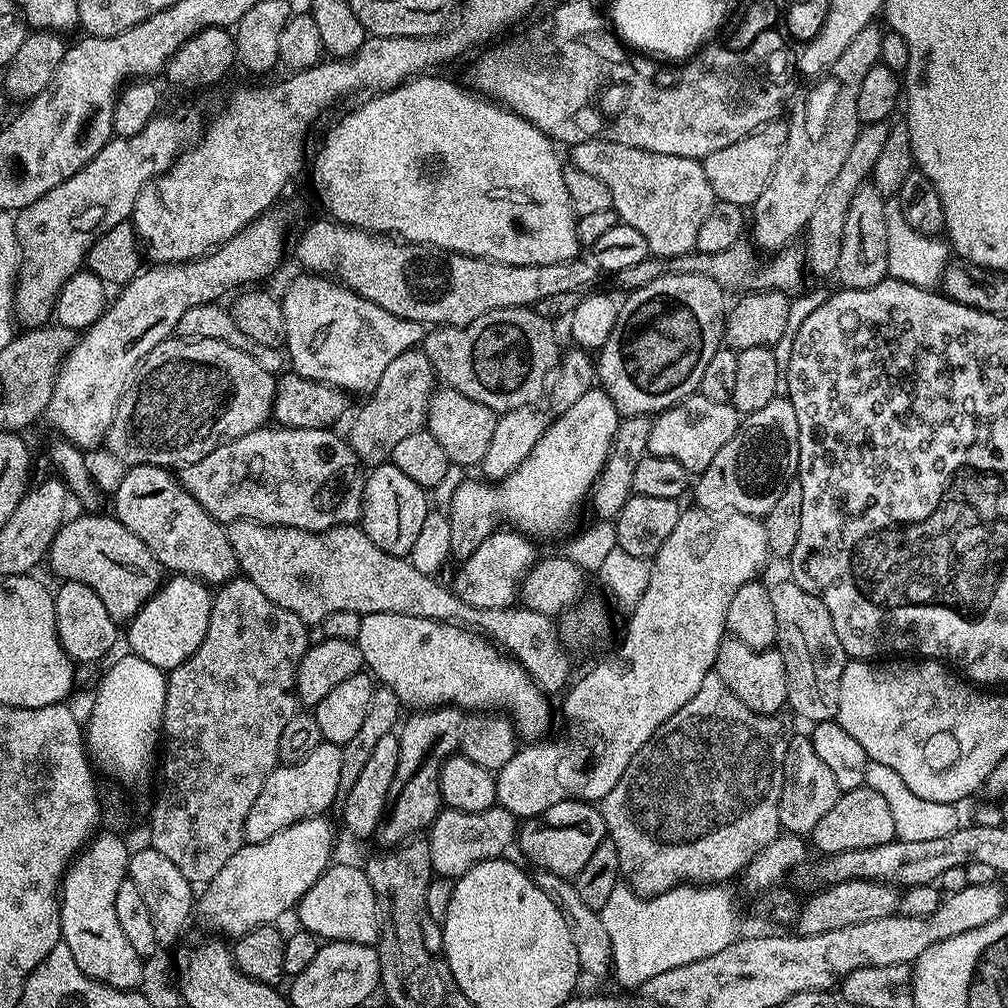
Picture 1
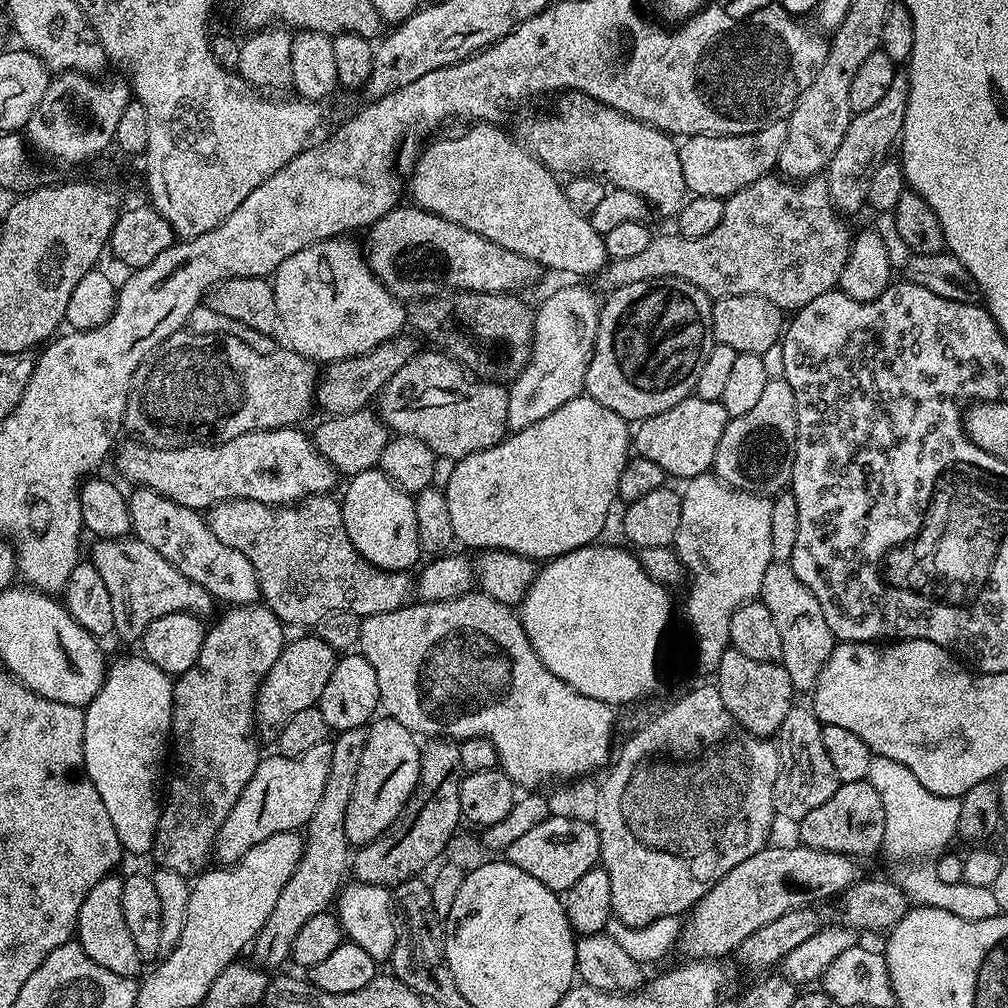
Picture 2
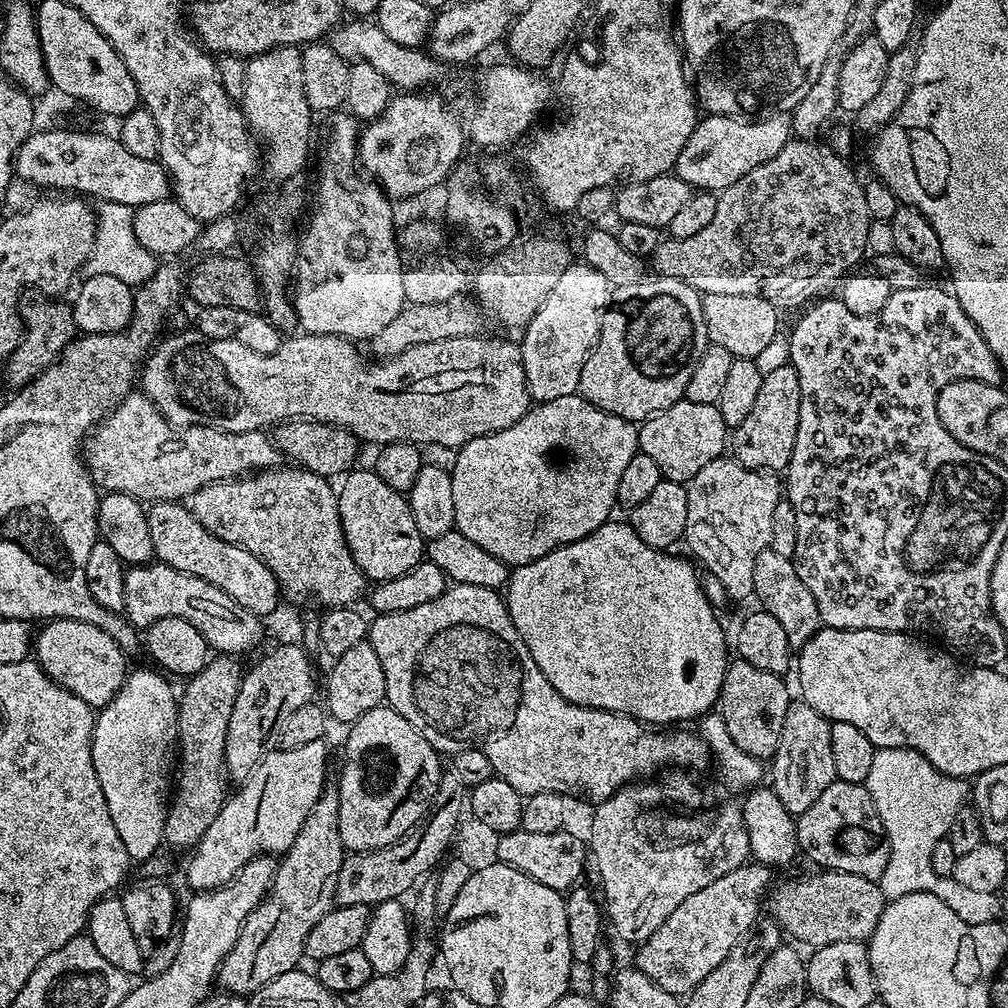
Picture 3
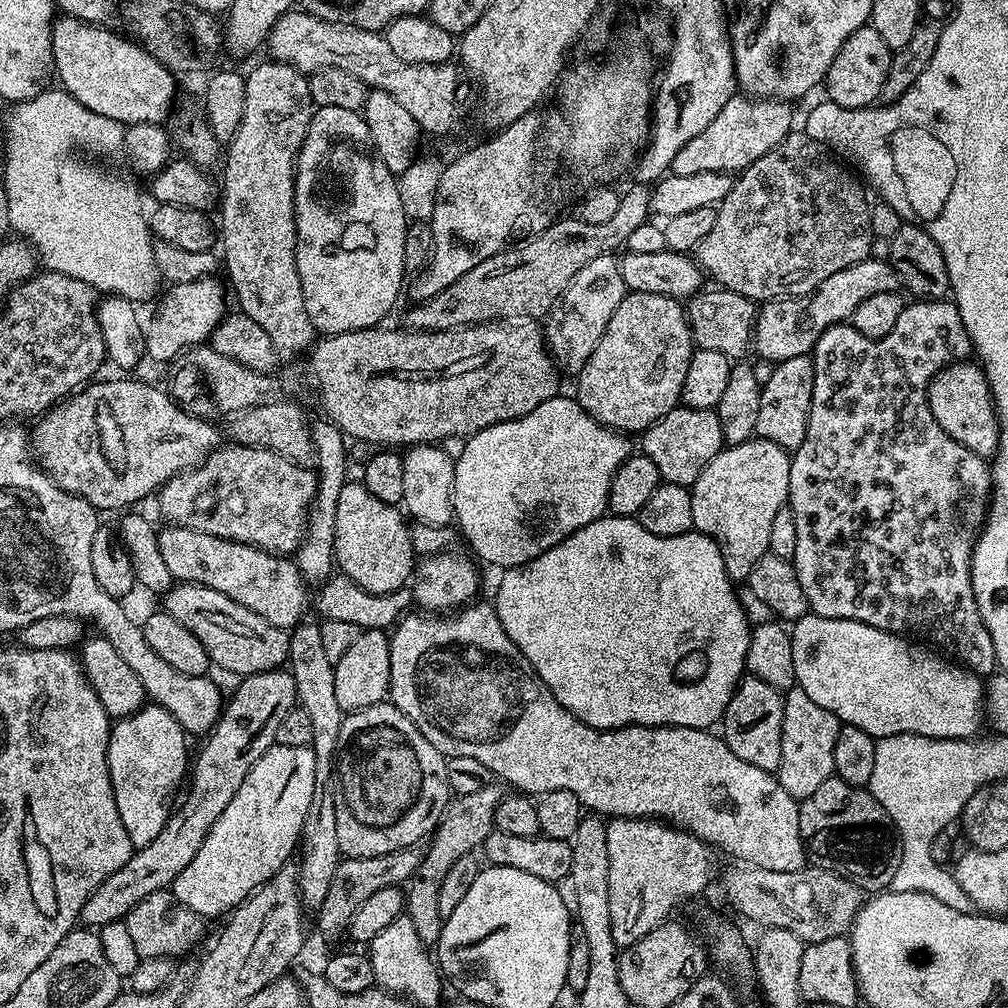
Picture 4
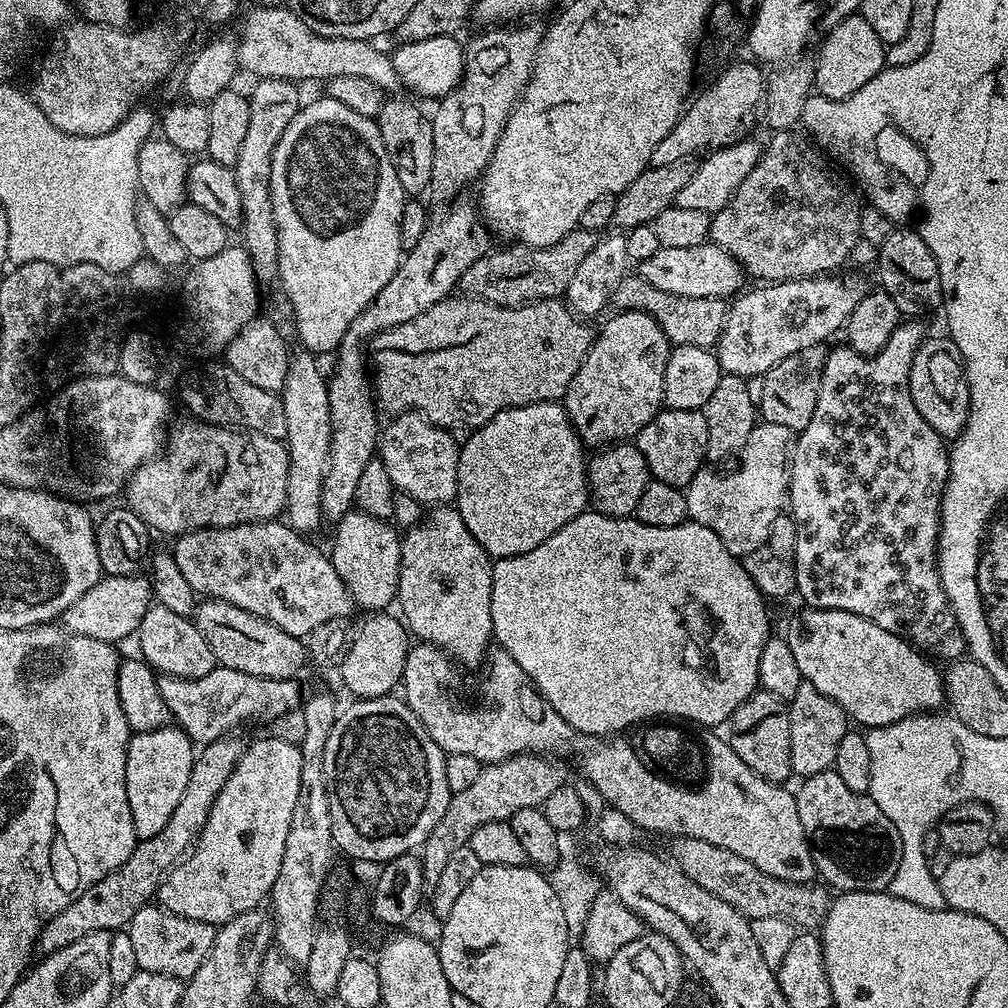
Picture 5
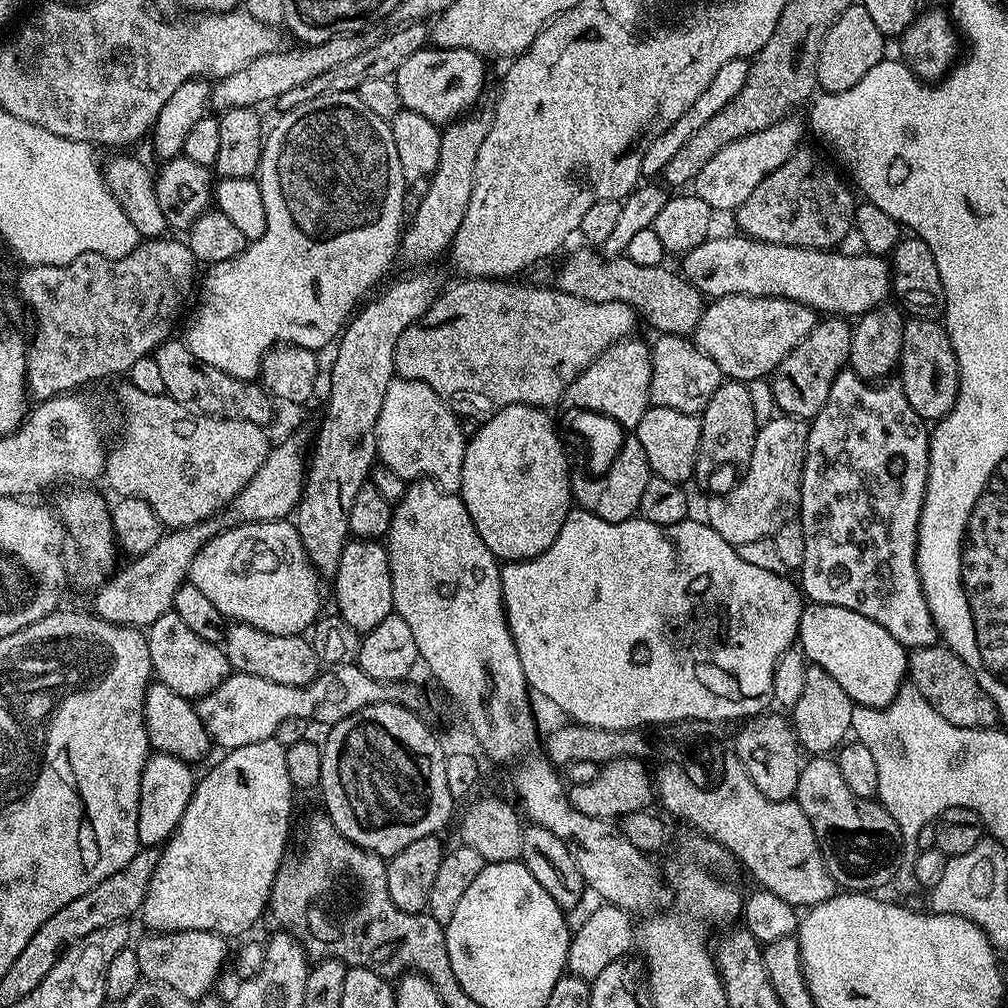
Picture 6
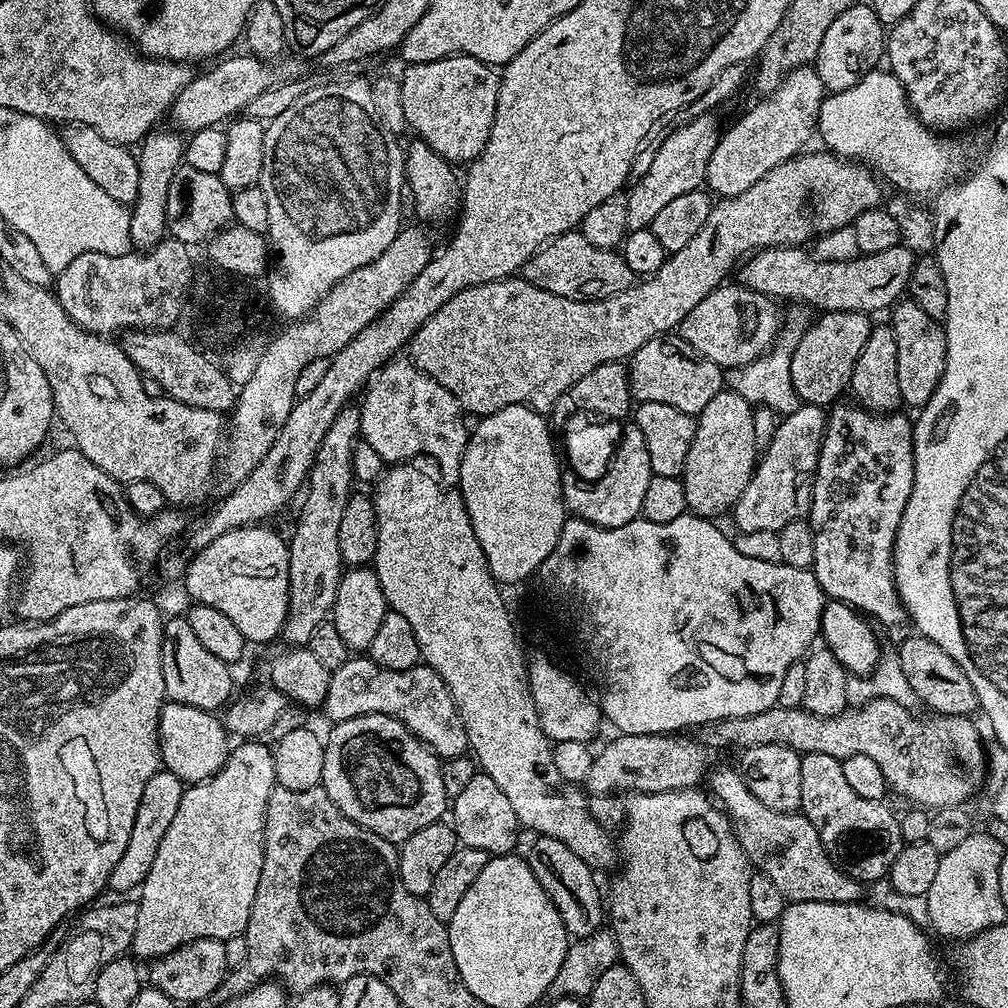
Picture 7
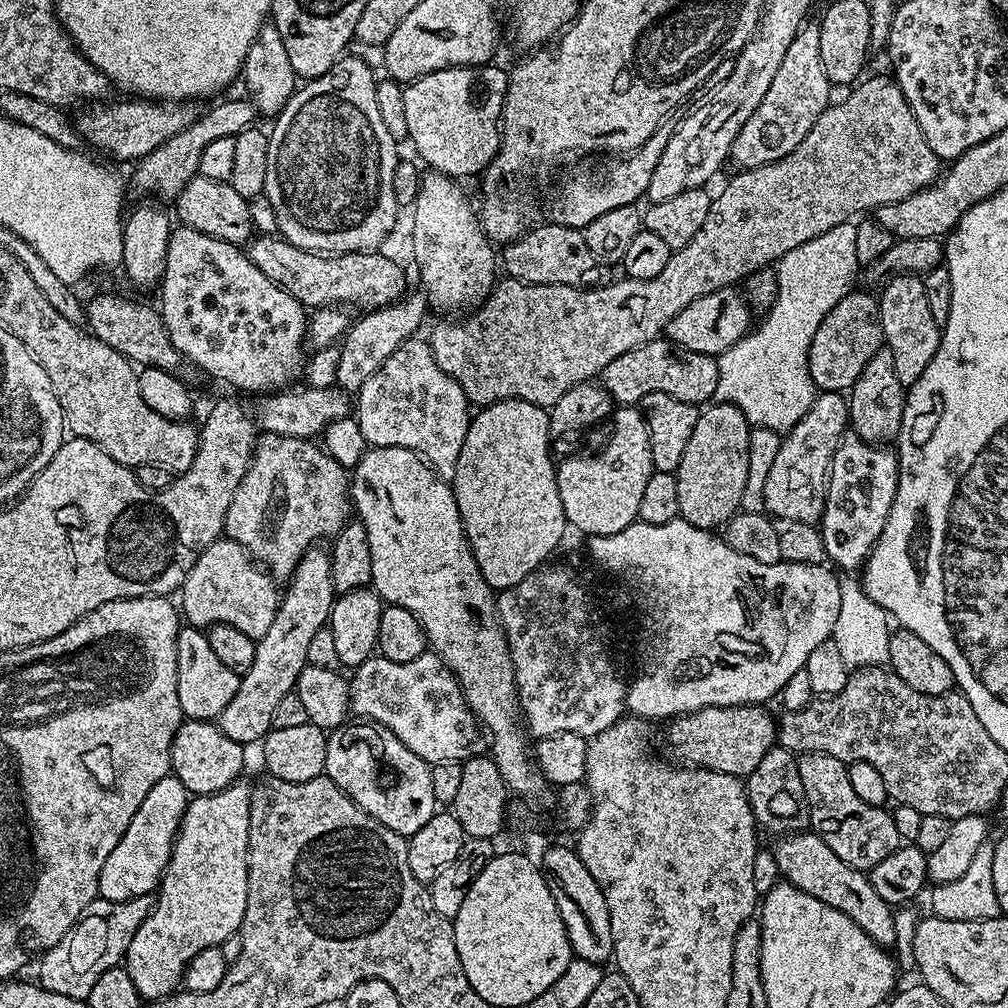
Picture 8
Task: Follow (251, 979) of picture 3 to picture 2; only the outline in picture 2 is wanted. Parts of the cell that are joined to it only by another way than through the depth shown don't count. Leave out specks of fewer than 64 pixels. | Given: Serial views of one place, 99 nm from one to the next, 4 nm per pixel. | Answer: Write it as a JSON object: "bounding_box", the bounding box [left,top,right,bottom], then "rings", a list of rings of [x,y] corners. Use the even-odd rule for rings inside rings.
{"bounding_box":[250,727,368,970],"rings":[[[367,727],[355,728],[339,733],[331,741],[332,753],[330,754],[330,774],[326,774],[326,786],[322,790],[322,798],[318,806],[314,806],[314,814],[310,817],[303,833],[304,853],[290,876],[290,882],[282,886],[282,894],[278,894],[278,903],[274,905],[274,910],[270,913],[270,918],[266,918],[266,926],[257,934],[250,952],[253,952],[255,963],[265,970],[273,970],[279,964],[288,964],[294,938],[298,930],[302,930],[303,924],[308,919],[314,918],[314,914],[327,912],[333,907],[334,901],[345,883],[346,873],[350,868],[350,845],[346,838],[346,806],[350,806],[350,794],[354,794],[354,782],[358,776],[358,766],[362,764],[362,750],[366,748],[366,738],[368,737]]]}

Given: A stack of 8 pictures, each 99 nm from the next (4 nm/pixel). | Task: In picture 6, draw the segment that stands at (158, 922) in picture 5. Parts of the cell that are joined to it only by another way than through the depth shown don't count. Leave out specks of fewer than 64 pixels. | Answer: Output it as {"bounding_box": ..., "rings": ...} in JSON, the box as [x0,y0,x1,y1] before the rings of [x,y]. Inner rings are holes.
{"bounding_box":[134,930,230,1002],"rings":[[[182,930],[181,932],[158,932],[149,931],[148,936],[144,936],[134,944],[138,954],[138,970],[145,981],[153,984],[165,984],[170,986],[170,990],[178,990],[187,1000],[193,1002],[200,1000],[203,996],[209,995],[216,984],[216,979],[220,976],[220,971],[224,968],[224,963],[229,963],[230,948],[229,941],[225,937],[219,936],[216,932],[206,930]]]}

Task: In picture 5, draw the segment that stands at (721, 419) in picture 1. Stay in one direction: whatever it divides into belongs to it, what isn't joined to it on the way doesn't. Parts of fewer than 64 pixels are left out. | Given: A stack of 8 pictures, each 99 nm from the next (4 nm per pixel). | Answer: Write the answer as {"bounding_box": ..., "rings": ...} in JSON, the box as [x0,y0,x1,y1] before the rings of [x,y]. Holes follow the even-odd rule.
{"bounding_box":[634,408,708,489],"rings":[[[664,408],[634,437],[636,448],[646,458],[648,475],[675,488],[687,489],[696,472],[705,467],[708,455],[708,431],[703,411]]]}

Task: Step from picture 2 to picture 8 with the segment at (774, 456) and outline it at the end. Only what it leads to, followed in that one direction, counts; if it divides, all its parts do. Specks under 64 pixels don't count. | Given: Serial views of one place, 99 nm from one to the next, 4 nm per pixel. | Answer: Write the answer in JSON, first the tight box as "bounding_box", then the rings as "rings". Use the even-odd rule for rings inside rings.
{"bounding_box":[808,290,885,392],"rings":[[[853,290],[822,318],[818,326],[818,334],[810,342],[808,369],[810,378],[820,392],[839,392],[851,389],[853,382],[866,370],[866,364],[878,350],[885,347],[882,334],[882,318],[880,317],[880,301],[868,292]]]}

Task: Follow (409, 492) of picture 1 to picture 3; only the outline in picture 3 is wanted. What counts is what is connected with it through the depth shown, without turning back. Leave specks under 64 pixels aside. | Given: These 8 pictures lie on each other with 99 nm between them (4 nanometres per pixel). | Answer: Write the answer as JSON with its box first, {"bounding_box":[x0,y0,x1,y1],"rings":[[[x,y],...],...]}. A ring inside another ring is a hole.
{"bounding_box":[336,470,426,582],"rings":[[[353,470],[343,477],[342,483],[344,485],[339,485],[336,498],[338,514],[342,522],[346,546],[354,562],[358,562],[365,578],[372,582],[393,580],[406,574],[411,568],[419,566],[426,556],[426,541],[421,536],[418,526],[414,526],[414,514],[408,505],[407,495],[394,490],[394,486],[386,486],[386,482],[378,478],[375,470],[368,470],[368,472]]]}

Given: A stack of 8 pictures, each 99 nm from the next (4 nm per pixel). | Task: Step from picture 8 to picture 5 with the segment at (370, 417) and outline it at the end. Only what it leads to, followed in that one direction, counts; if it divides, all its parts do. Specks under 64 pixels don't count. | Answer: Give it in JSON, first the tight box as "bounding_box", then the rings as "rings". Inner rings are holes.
{"bounding_box":[378,410,460,506],"rings":[[[415,410],[393,415],[383,425],[378,441],[378,458],[390,474],[390,482],[398,492],[410,494],[425,506],[448,506],[455,501],[458,490],[458,458],[460,444],[446,428],[431,424]]]}

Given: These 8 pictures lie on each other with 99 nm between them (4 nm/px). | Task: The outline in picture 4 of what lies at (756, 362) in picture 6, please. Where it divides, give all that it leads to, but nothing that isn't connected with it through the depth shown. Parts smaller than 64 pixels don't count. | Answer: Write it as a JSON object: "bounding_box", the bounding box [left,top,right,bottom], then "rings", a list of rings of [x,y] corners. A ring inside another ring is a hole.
{"bounding_box":[751,258,901,362],"rings":[[[865,258],[854,262],[854,266],[846,266],[846,270],[838,270],[836,274],[830,274],[821,284],[815,285],[812,291],[804,292],[800,296],[786,296],[774,300],[765,300],[759,305],[756,319],[752,325],[751,347],[764,360],[779,362],[786,358],[798,358],[808,356],[812,351],[812,345],[816,343],[817,337],[834,324],[845,323],[851,317],[853,310],[870,294],[886,294],[887,292],[899,293],[901,291],[900,280],[894,274],[887,259],[871,260]]]}

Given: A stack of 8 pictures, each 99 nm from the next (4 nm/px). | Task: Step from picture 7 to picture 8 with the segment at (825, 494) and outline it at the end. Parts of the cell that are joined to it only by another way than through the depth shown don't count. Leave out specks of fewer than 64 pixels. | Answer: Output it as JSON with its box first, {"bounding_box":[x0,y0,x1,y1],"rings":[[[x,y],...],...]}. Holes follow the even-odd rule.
{"bounding_box":[818,434,900,572],"rings":[[[855,434],[845,435],[832,459],[828,475],[828,493],[824,499],[824,515],[818,527],[824,539],[825,557],[837,569],[852,572],[863,569],[890,514],[890,506],[898,490],[900,462],[891,447],[867,444]]]}

